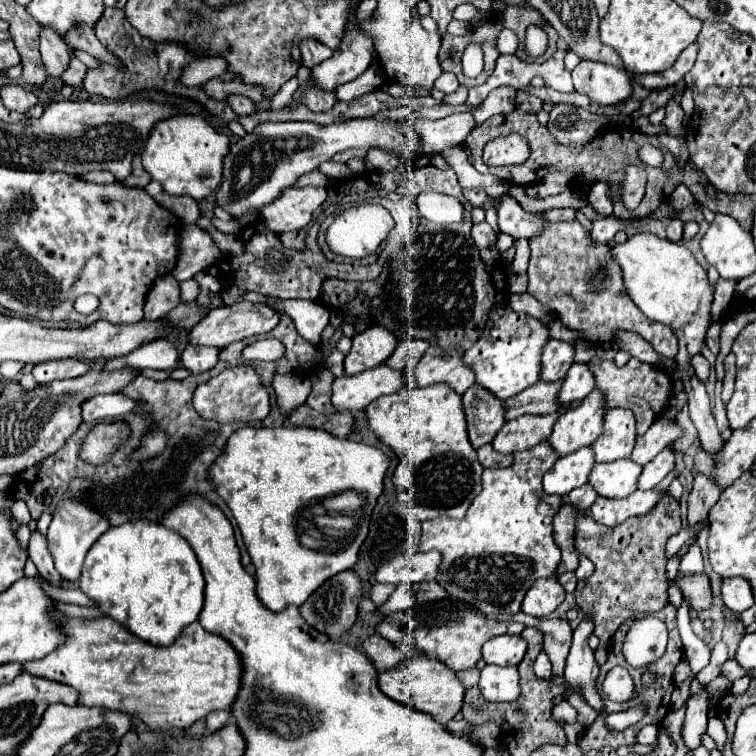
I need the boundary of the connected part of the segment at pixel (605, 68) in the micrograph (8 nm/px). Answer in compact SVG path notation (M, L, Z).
M579 61L571 75L575 91L599 101L601 105L619 105L633 93L629 73L607 63Z

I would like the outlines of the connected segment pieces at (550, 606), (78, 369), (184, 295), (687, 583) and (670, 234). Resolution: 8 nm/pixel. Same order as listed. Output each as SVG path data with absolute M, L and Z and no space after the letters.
M557 577L537 579L527 591L521 603L521 611L533 617L547 617L563 603L563 599L565 599L565 589L557 581Z
M51 359L35 363L33 377L37 383L47 383L55 379L69 379L69 377L81 377L89 371L89 365L77 359Z
M195 279L179 283L179 287L181 287L181 303L189 303L199 295L199 285Z
M705 573L677 577L677 585L695 611L703 611L711 605L711 587L709 587L709 577Z
M671 219L667 225L667 239L673 243L679 243L683 239L683 221L681 219Z

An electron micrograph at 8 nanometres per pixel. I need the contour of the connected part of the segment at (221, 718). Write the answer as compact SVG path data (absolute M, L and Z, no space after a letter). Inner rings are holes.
M211 711L207 713L205 721L207 721L207 733L215 733L217 729L221 729L221 725L225 725L229 721L229 711Z

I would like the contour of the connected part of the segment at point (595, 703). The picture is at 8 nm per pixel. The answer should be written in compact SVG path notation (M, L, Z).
M583 619L581 625L573 633L573 645L565 665L565 683L579 697L585 699L593 709L601 709L601 695L597 693L596 682L600 667L593 657L593 649L587 645L587 637L591 635L591 621Z

